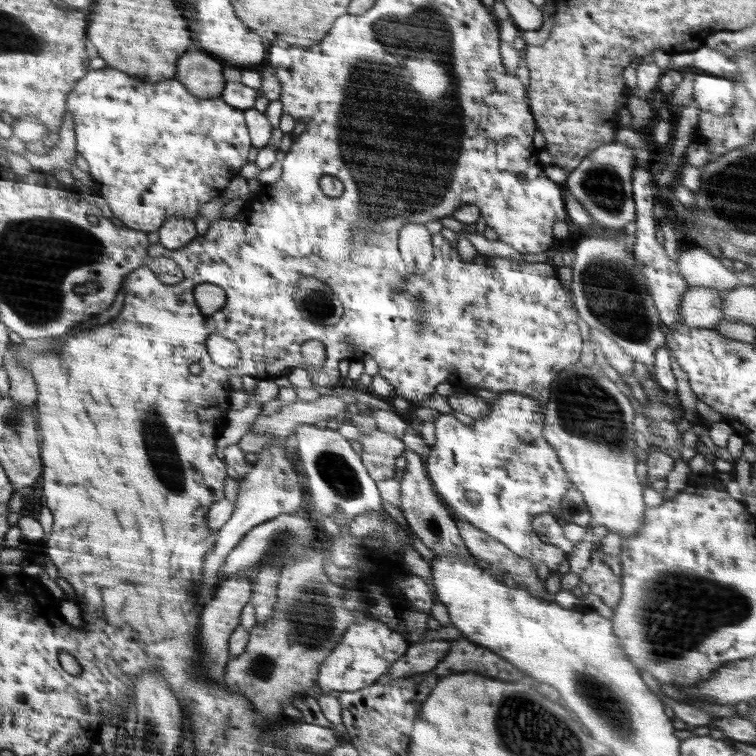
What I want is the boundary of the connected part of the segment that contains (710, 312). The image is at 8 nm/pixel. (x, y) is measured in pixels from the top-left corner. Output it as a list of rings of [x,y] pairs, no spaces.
[[[694,286],[680,302],[680,317],[688,327],[712,329],[722,321],[722,294],[725,290]]]

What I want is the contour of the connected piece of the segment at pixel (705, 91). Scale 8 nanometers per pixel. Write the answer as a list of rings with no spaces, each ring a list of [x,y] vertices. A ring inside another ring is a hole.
[[[700,74],[693,83],[694,101],[702,111],[718,116],[730,116],[734,108],[734,82]]]

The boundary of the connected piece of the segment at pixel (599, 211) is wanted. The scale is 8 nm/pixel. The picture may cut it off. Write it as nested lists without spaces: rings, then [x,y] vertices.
[[[614,141],[585,157],[564,182],[565,190],[585,206],[594,218],[597,228],[606,228],[612,230],[612,233],[618,230],[618,233],[622,233],[626,224],[630,224],[634,218],[637,218],[637,211],[634,210],[636,202],[632,200],[634,162],[636,162],[636,150],[628,144]]]

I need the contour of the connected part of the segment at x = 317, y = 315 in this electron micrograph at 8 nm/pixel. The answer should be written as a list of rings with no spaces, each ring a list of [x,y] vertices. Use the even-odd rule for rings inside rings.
[[[300,278],[300,282],[294,290],[294,302],[298,304],[297,310],[301,310],[300,318],[310,319],[310,322],[320,326],[334,325],[342,316],[342,304],[334,294],[330,286],[320,282],[318,278]]]

